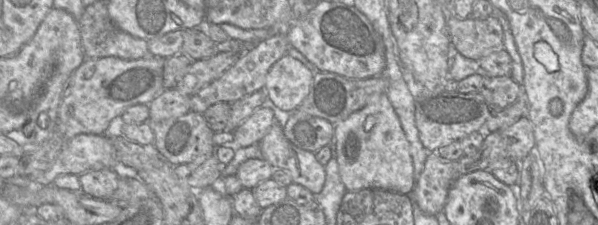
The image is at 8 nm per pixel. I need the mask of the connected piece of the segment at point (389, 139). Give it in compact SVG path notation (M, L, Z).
M387 93L335 125L337 162L347 191L381 189L410 194L415 186L410 144Z

